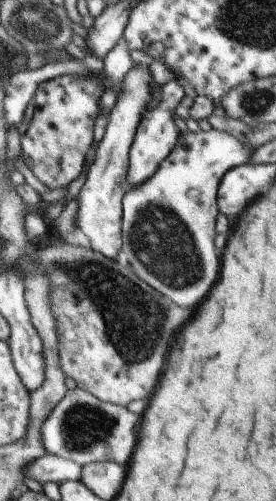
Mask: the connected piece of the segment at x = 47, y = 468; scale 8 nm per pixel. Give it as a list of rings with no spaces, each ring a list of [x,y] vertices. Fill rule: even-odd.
[[[48,453],[31,461],[25,470],[27,477],[40,483],[54,482],[58,485],[70,480],[81,480],[83,476],[83,466],[79,463]]]

